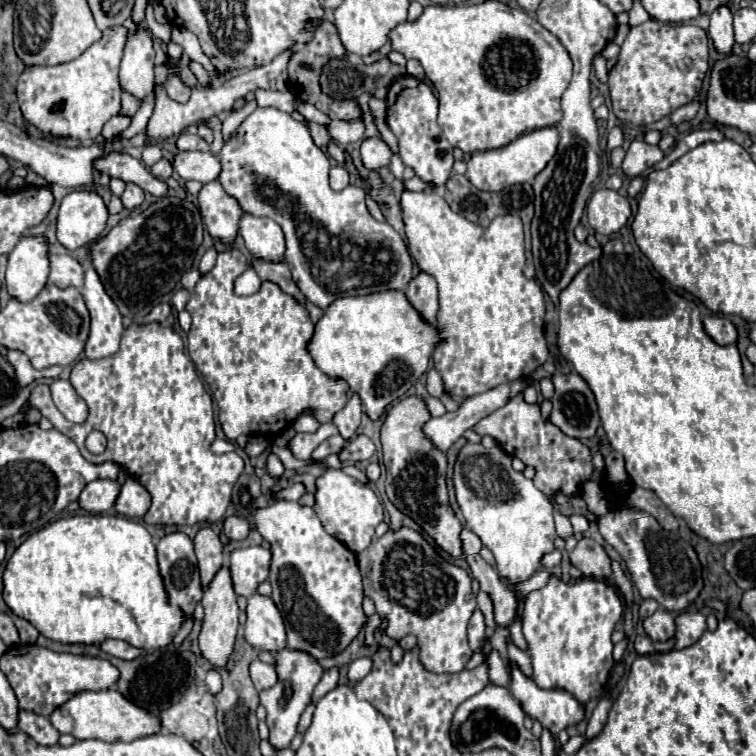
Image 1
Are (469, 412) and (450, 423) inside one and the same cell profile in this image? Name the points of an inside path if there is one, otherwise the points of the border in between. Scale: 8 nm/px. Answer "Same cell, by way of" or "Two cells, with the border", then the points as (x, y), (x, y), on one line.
Same cell, by way of (461, 417)

